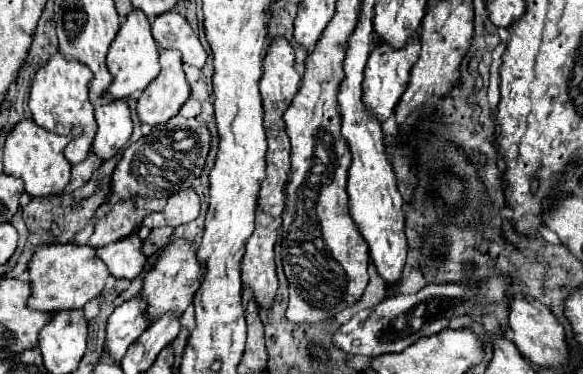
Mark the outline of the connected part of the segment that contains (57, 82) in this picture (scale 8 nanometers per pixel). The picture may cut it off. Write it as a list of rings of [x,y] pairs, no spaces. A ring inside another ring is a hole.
[[[61,53],[49,57],[47,63],[37,71],[31,93],[29,93],[29,109],[33,113],[33,121],[53,133],[71,135],[73,127],[77,127],[77,135],[65,147],[65,157],[71,163],[81,163],[89,155],[89,141],[93,139],[93,105],[89,101],[89,79],[91,71],[81,61],[69,61]]]

